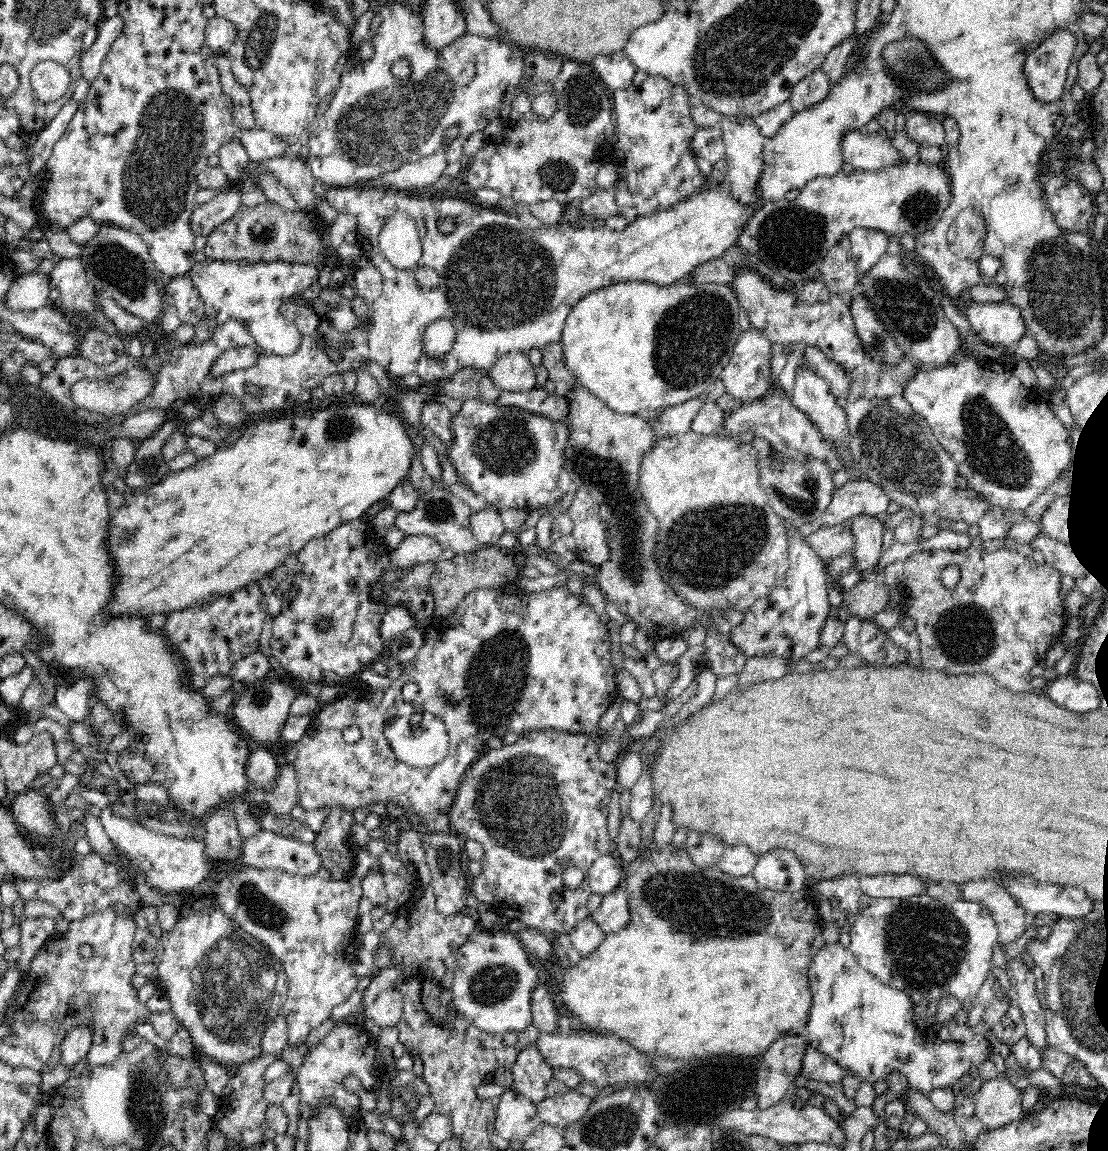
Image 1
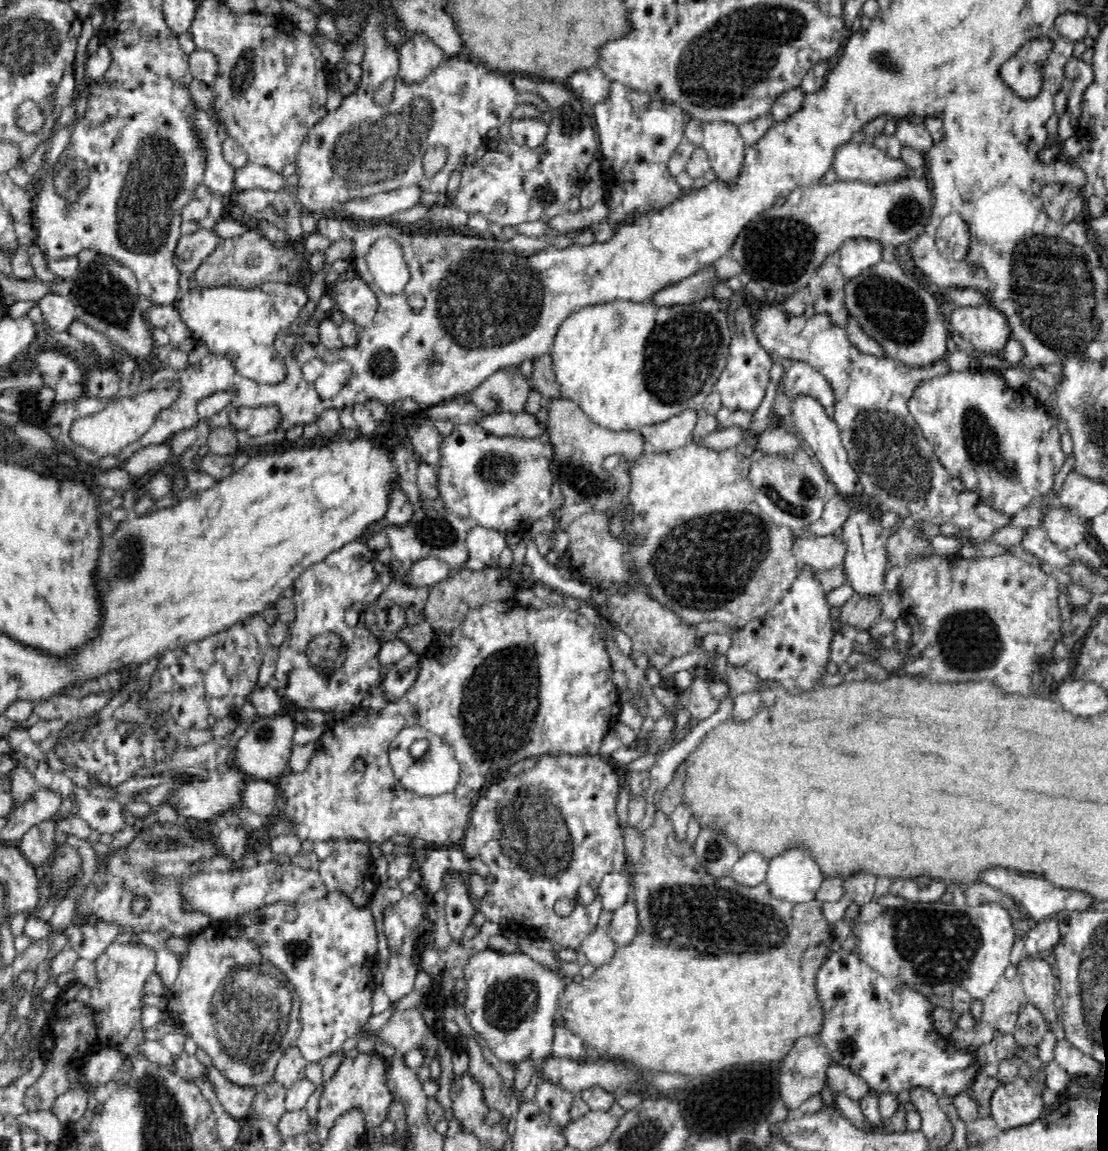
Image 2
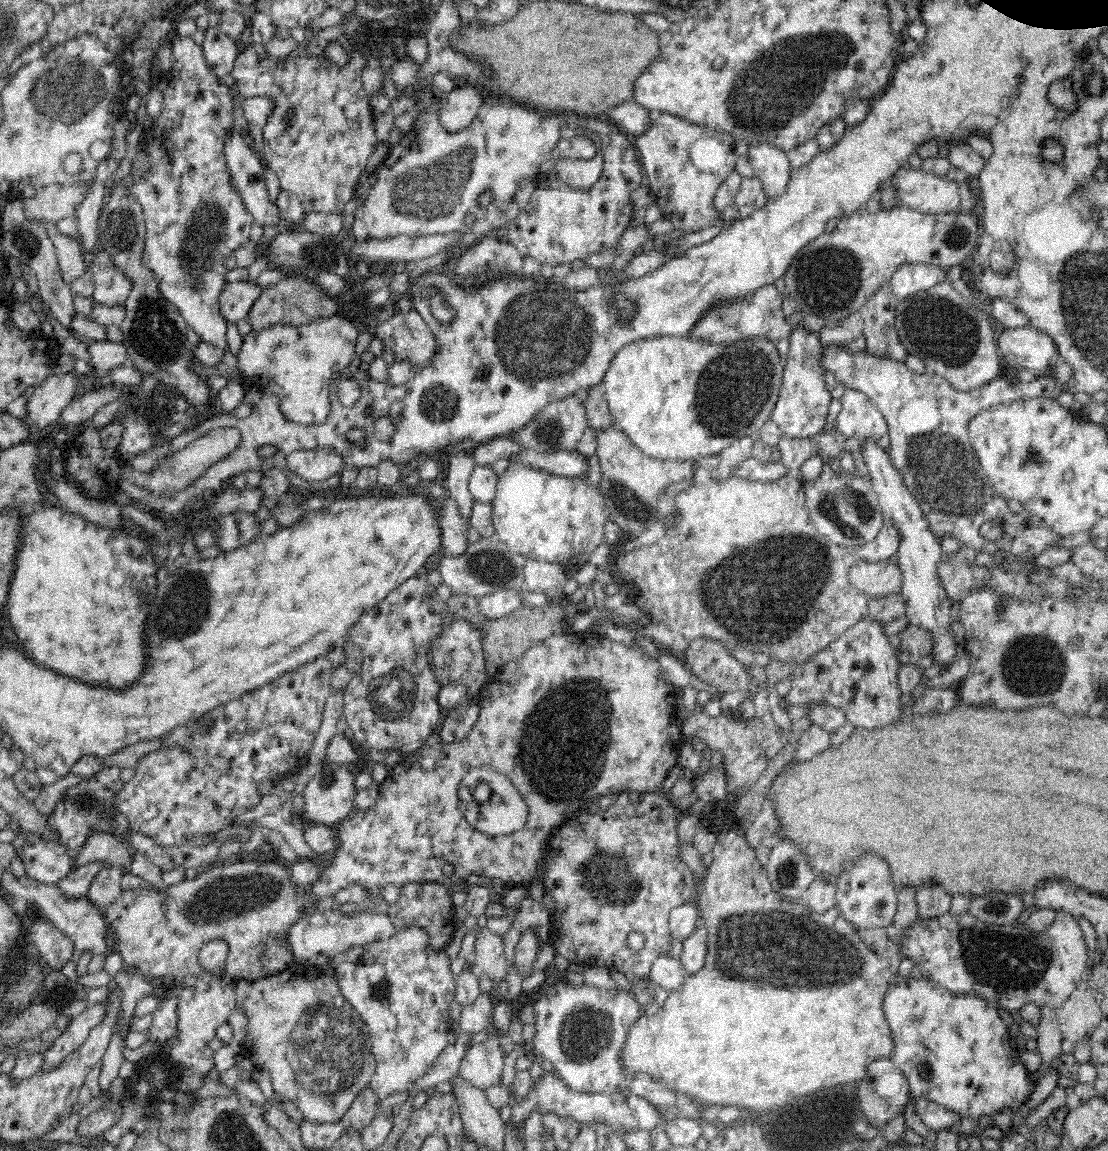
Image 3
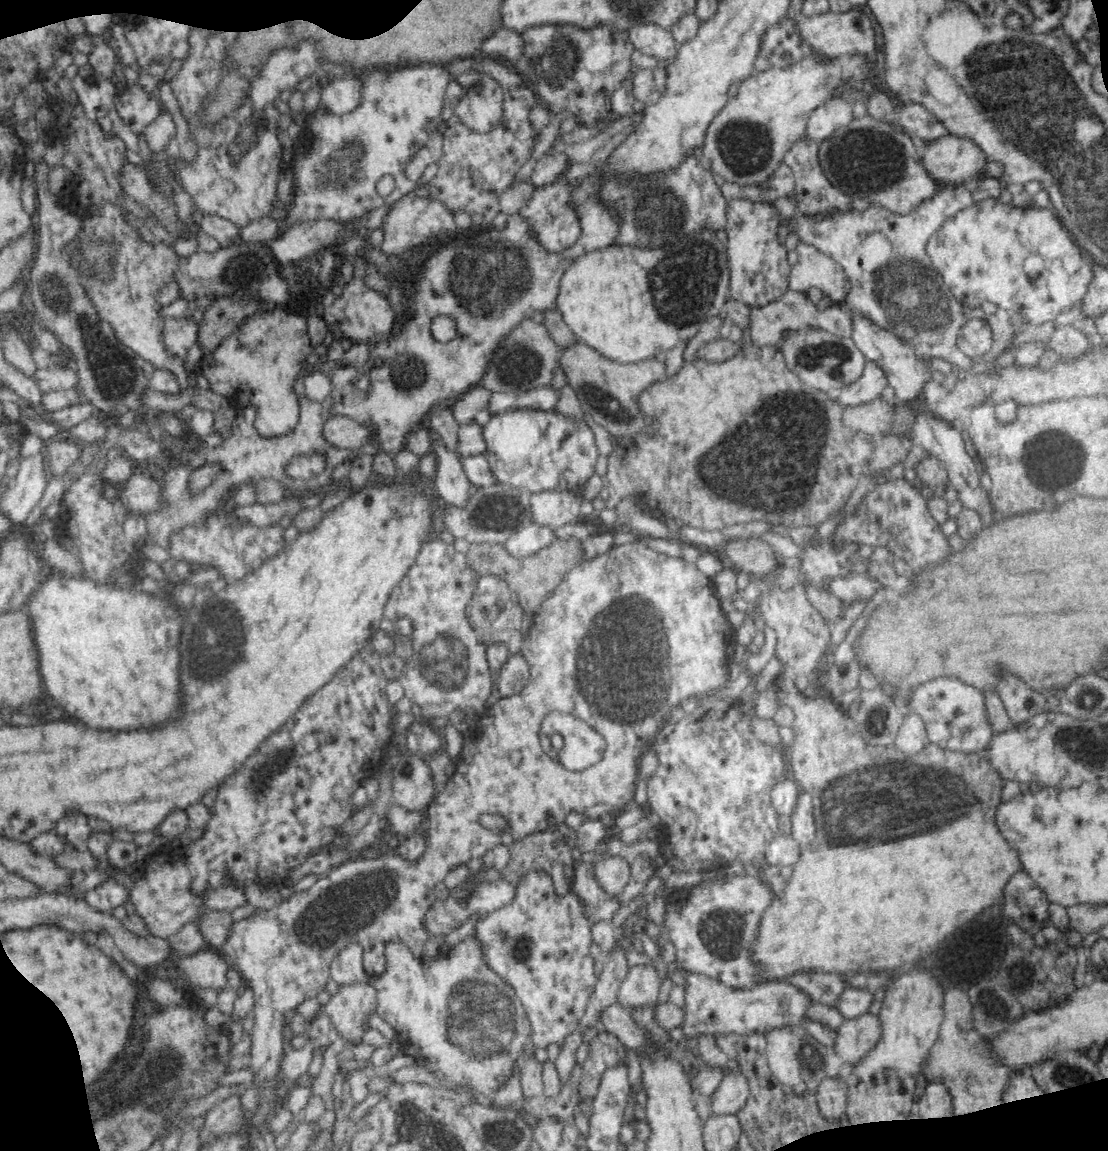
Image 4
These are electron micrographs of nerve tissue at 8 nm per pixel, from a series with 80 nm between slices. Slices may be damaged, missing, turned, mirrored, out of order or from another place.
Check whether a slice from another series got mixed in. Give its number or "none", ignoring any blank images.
none

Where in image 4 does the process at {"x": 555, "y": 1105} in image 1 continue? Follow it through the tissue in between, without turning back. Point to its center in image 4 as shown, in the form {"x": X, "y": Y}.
{"x": 858, "y": 1038}

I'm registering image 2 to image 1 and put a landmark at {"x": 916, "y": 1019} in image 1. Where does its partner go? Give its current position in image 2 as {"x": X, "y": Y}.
{"x": 933, "y": 1026}

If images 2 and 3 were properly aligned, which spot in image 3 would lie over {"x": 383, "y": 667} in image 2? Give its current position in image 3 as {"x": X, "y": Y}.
{"x": 448, "y": 707}

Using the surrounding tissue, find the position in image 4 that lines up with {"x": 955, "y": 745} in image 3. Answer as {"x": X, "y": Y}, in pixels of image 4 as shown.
{"x": 1000, "y": 556}

